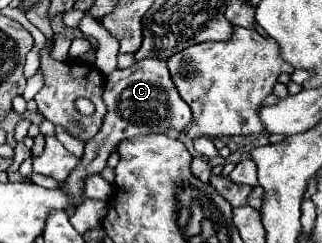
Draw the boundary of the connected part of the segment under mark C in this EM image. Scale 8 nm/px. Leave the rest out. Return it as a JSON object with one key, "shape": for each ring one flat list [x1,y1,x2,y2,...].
{"shape":[[142,59,140,63,134,63,128,69,114,69,106,77,106,89,104,89,104,105,108,109,104,117,104,125,98,131,98,135,86,143,84,155,80,159,80,167,68,175,68,179,62,183,66,195,80,205,84,195,84,179,90,175,90,171,104,171,106,159,112,153,112,149,124,141,134,139,140,135,152,135,152,133,168,133,170,129,176,129,178,133,184,133,184,127,192,121,192,109,184,99,180,99,166,61,162,59]]}

